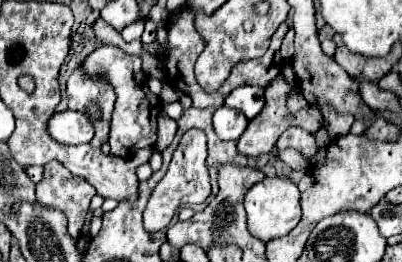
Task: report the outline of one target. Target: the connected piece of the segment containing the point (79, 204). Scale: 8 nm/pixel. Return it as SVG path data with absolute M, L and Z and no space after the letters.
M50 161L44 167L44 179L36 185L36 199L46 207L60 209L68 219L68 231L78 237L90 207L90 199L96 195L90 183L72 175L62 163Z

